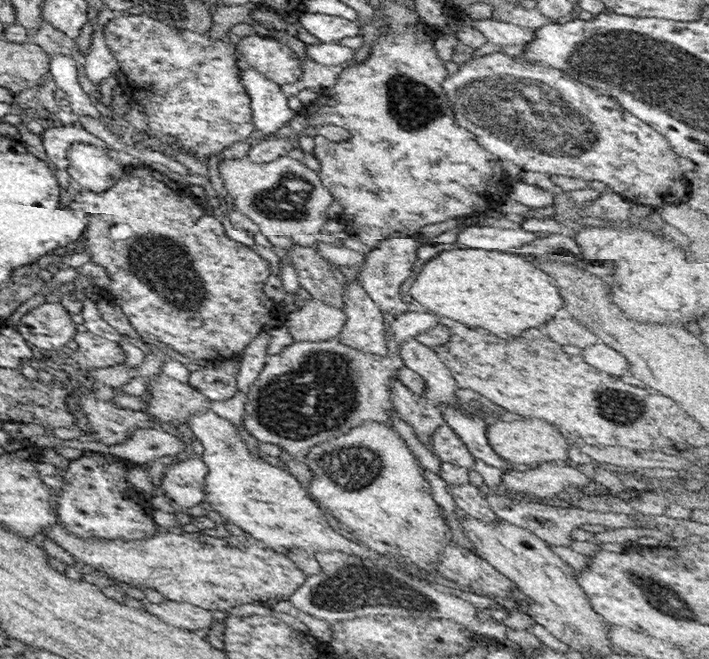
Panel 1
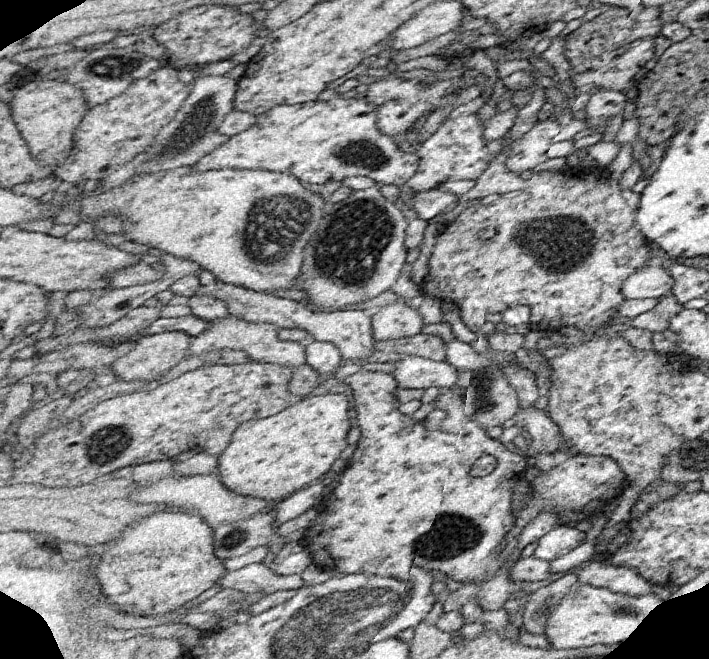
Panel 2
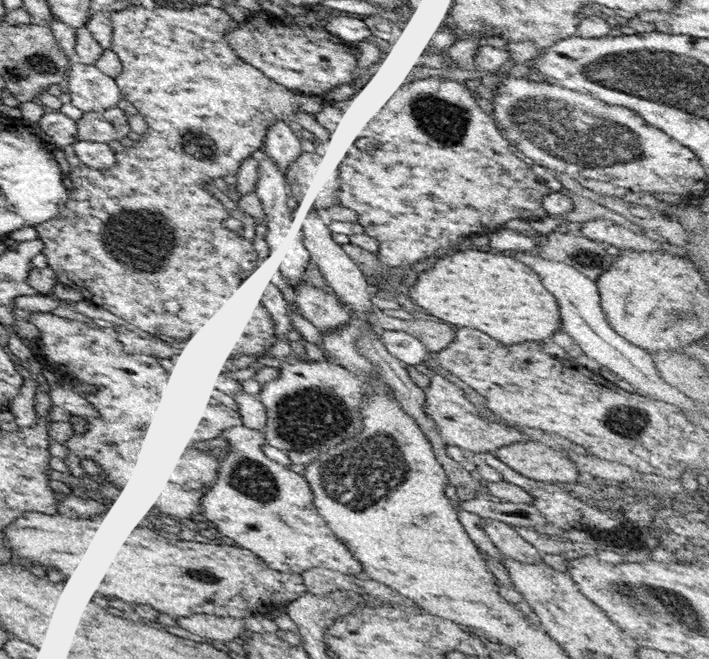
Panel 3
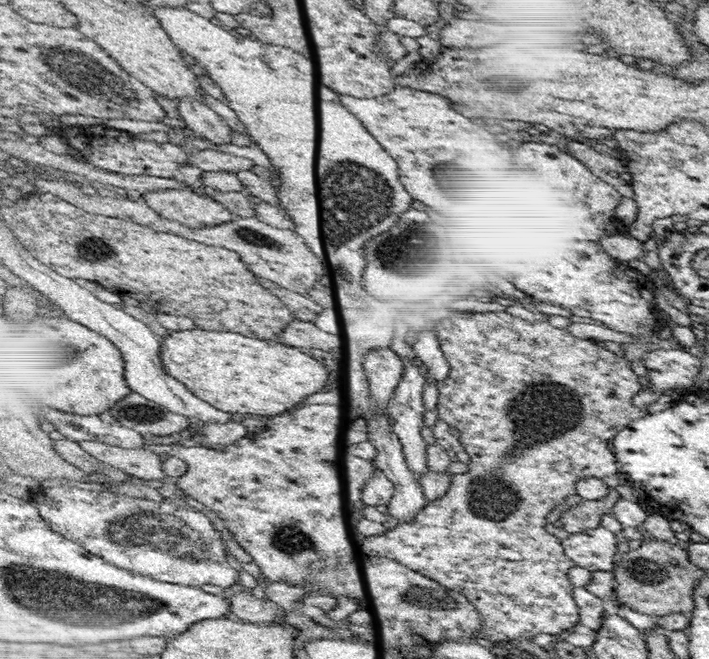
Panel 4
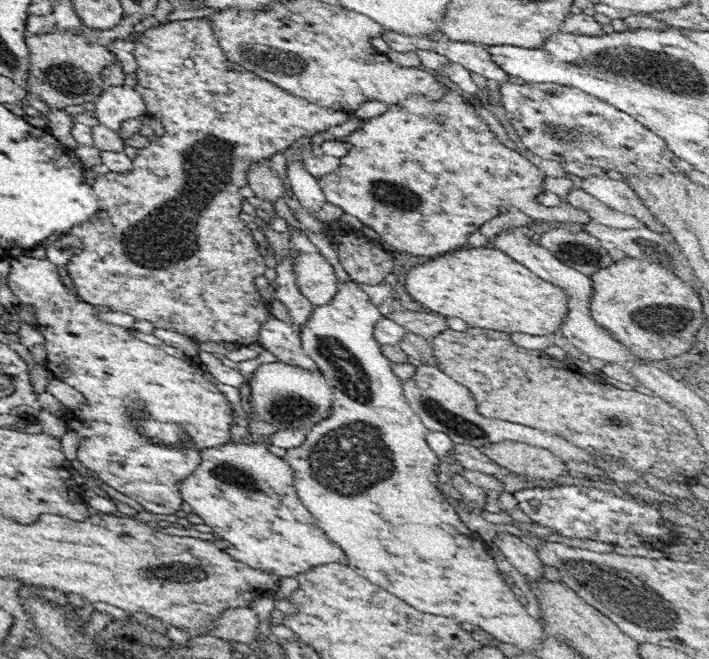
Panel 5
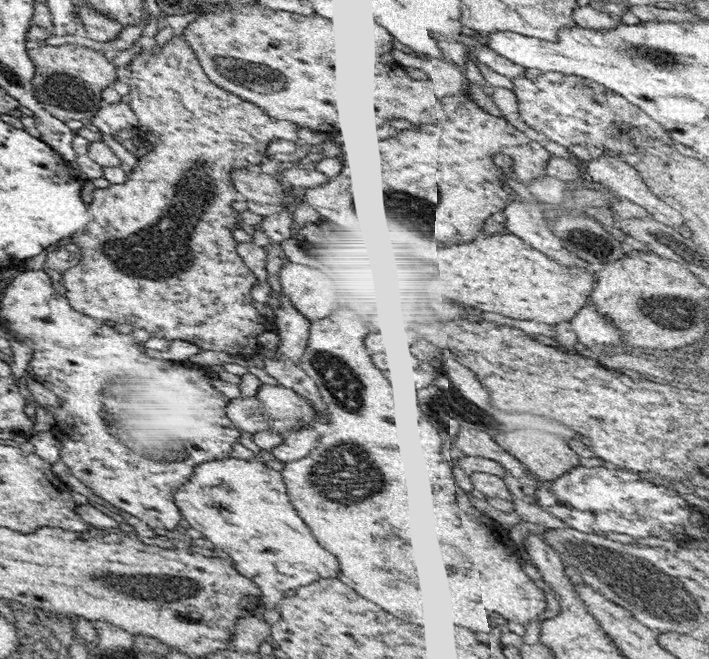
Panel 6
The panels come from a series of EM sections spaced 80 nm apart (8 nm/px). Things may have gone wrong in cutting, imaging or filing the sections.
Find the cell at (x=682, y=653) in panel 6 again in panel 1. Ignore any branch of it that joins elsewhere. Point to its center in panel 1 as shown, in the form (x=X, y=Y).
(x=633, y=642)

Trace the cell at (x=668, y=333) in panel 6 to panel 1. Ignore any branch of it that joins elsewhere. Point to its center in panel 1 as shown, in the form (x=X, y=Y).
(x=659, y=277)

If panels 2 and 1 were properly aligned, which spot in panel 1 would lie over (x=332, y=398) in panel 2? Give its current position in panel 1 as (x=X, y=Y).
(x=423, y=298)

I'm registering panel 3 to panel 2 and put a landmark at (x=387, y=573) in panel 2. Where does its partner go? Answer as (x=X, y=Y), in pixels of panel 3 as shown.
(x=492, y=135)

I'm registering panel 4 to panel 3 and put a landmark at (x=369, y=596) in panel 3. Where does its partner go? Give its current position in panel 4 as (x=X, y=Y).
(x=327, y=72)

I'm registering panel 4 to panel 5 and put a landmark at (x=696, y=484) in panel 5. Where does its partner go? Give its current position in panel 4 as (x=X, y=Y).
(x=11, y=187)

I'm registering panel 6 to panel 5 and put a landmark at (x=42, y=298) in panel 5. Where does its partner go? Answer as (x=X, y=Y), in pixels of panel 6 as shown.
(x=33, y=311)

